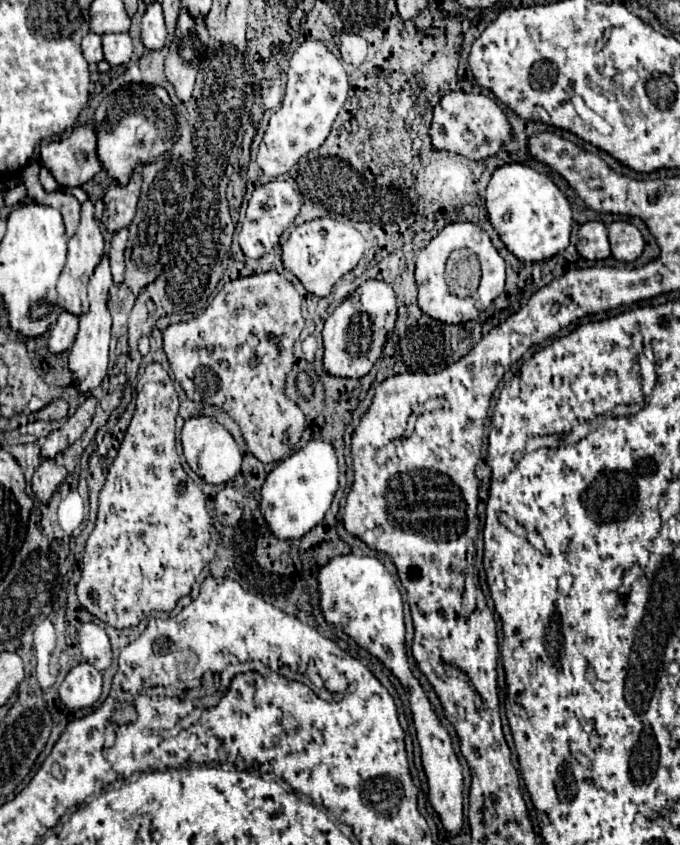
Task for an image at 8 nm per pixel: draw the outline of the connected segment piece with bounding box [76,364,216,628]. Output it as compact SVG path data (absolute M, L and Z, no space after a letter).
M150 364L146 366L144 370L144 376L138 378L138 384L136 384L136 410L134 410L134 416L132 416L132 422L126 430L126 436L120 444L120 450L118 450L118 456L116 460L112 462L110 470L108 470L108 476L106 476L106 482L104 482L104 488L100 490L100 508L98 508L98 520L96 520L96 526L86 542L86 550L84 550L84 558L82 558L82 578L76 586L76 594L78 594L78 600L80 604L96 618L100 618L102 622L110 624L112 628L132 628L132 626L138 626L138 622L142 618L146 618L150 612L154 610L160 610L160 612L172 612L176 602L182 598L182 596L188 596L190 590L192 590L192 584L196 580L196 576L202 572L202 568L214 558L214 550L216 550L216 540L212 538L210 534L210 516L208 516L208 510L206 510L206 496L202 494L202 490L188 478L188 474L184 472L182 464L180 464L180 458L178 458L178 452L176 448L172 448L172 440L174 440L174 420L176 420L176 414L178 414L178 396L176 396L176 390L174 390L174 384L168 376L168 372L162 370L160 364Z

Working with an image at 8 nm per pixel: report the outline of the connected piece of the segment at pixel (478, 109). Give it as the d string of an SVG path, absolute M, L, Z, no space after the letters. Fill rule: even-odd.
M448 92L432 110L430 138L436 150L448 150L468 160L482 160L494 156L500 146L506 142L506 134L512 132L510 122L498 104L484 94L466 94L466 92Z

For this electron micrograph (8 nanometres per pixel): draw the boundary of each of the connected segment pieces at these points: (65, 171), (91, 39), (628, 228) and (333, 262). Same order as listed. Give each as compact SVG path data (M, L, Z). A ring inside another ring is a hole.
M80 124L72 130L70 136L66 136L58 142L42 144L40 164L54 176L54 180L58 182L60 188L74 188L74 186L86 184L102 168L98 154L96 154L96 132L94 132L94 128L90 124Z
M88 32L84 38L82 38L82 54L88 62L100 62L104 58L102 54L102 40L98 34L94 32Z
M612 222L608 228L612 256L620 262L634 262L644 250L644 238L640 230L630 222Z
M316 218L312 222L304 222L296 226L282 246L284 266L304 284L304 288L316 296L328 296L332 286L348 274L360 262L364 254L364 236L338 220L332 218Z

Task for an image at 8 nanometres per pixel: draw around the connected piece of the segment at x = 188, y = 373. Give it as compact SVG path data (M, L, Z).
M272 270L226 282L200 316L188 322L170 324L162 330L162 348L168 356L174 378L184 388L186 396L194 402L224 408L224 412L228 412L228 416L240 426L248 450L266 464L286 458L306 428L302 410L284 394L286 376L294 364L294 342L304 328L300 304L302 300L294 284Z

